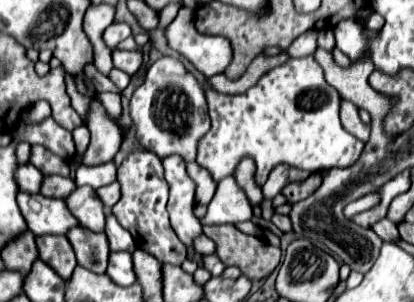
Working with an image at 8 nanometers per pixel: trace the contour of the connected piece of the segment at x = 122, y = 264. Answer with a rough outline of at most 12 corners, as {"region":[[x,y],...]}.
{"region":[[110,253],[106,275],[118,285],[136,283],[132,255]]}

